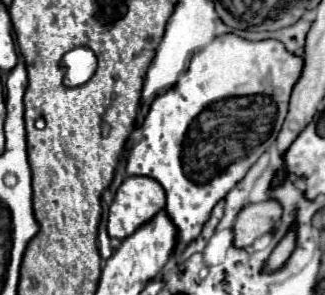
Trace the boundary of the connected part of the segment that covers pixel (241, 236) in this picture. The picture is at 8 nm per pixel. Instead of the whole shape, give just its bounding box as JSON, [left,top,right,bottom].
[235,200,281,248]

